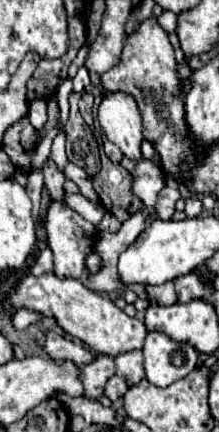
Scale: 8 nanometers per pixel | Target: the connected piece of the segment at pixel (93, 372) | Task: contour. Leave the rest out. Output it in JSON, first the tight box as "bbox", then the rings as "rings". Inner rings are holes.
{"bbox":[80,355,116,397],"rings":[[[98,355],[90,365],[80,369],[80,381],[84,383],[86,397],[102,397],[108,379],[115,374],[116,366],[112,357]]]}

